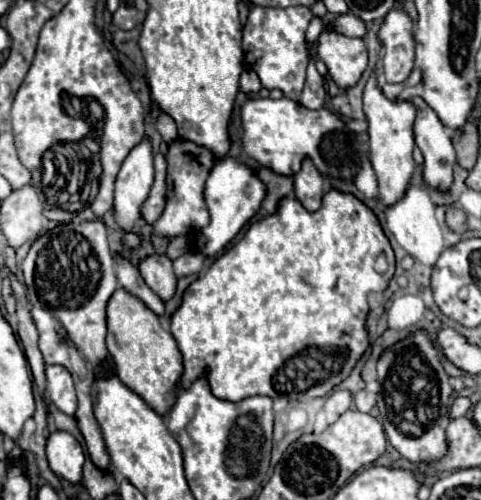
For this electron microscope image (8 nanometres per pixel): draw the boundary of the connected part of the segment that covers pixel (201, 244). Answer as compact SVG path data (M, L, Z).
M233 158L217 162L205 184L205 203L210 214L209 226L197 232L195 248L205 256L215 256L217 252L221 252L235 238L235 234L251 220L251 216L261 208L263 198L265 184L247 164L241 164Z

